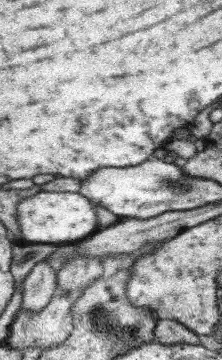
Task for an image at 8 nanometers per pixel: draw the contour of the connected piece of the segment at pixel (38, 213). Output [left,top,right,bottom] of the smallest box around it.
[19,191,101,244]

